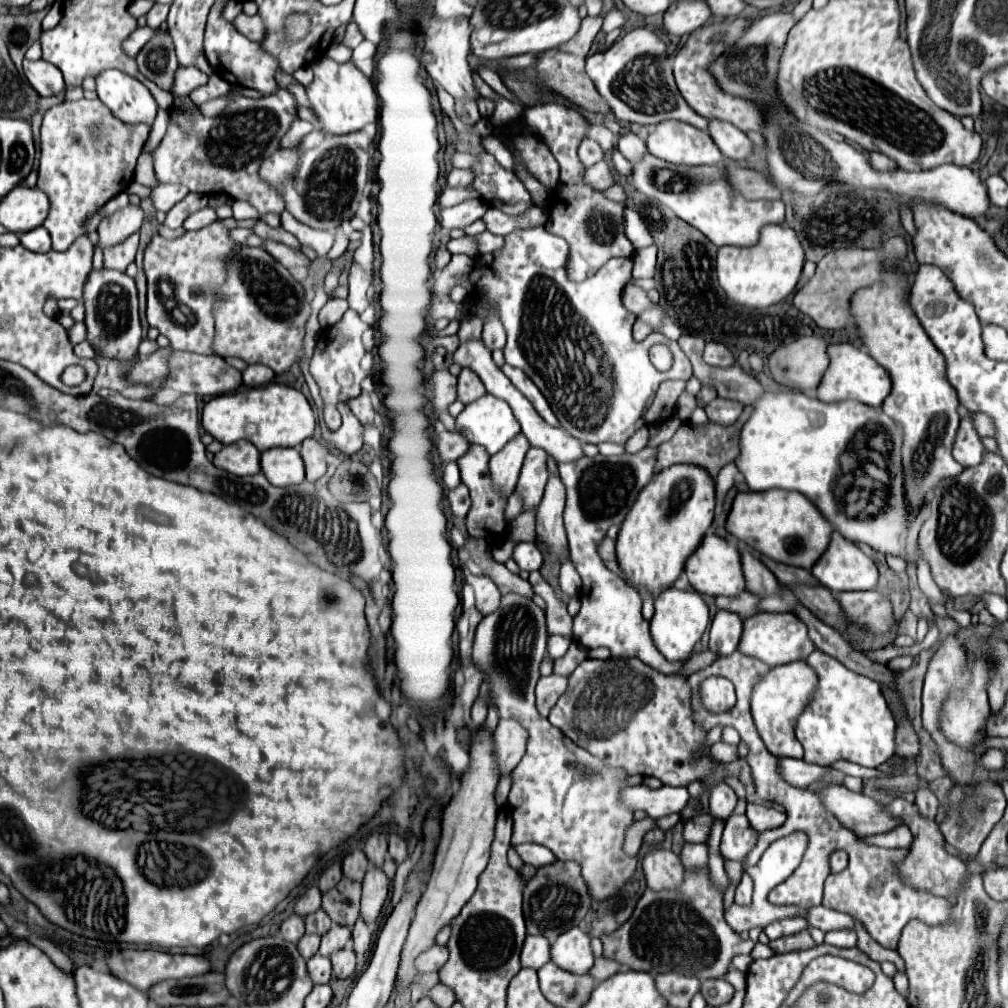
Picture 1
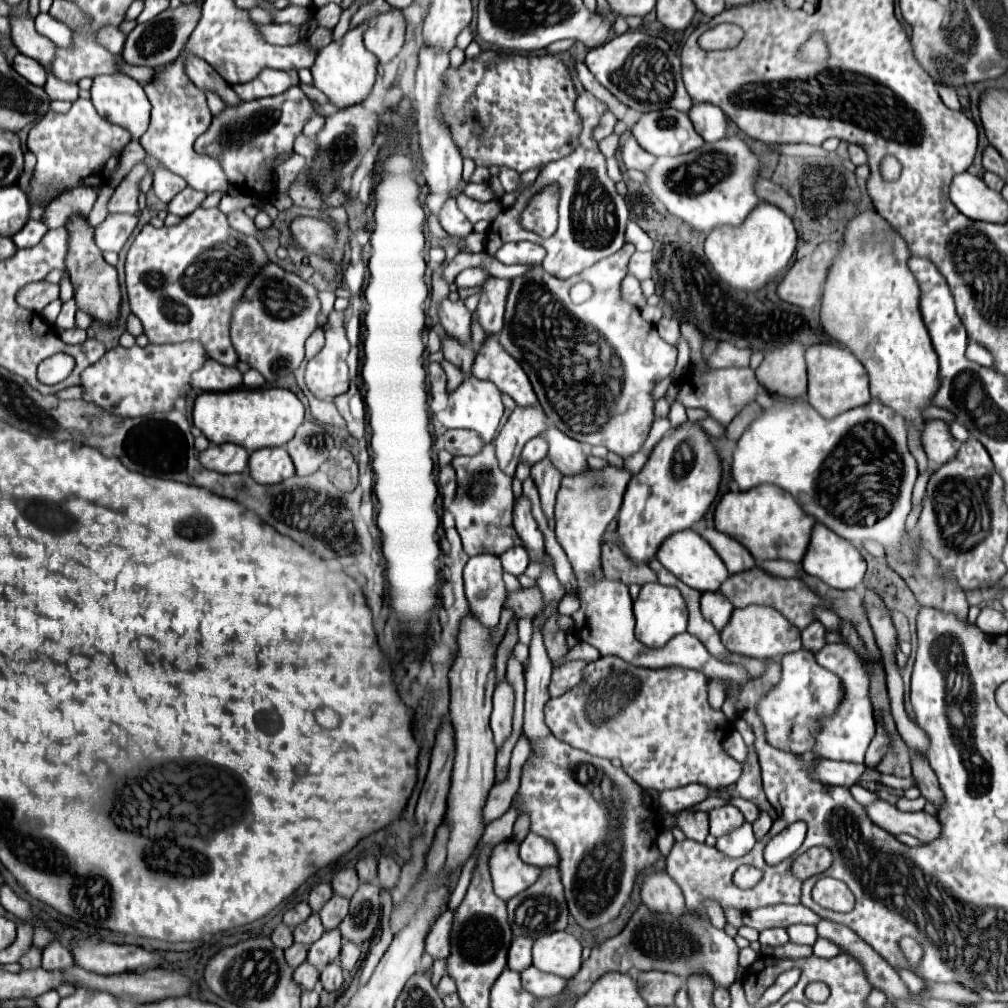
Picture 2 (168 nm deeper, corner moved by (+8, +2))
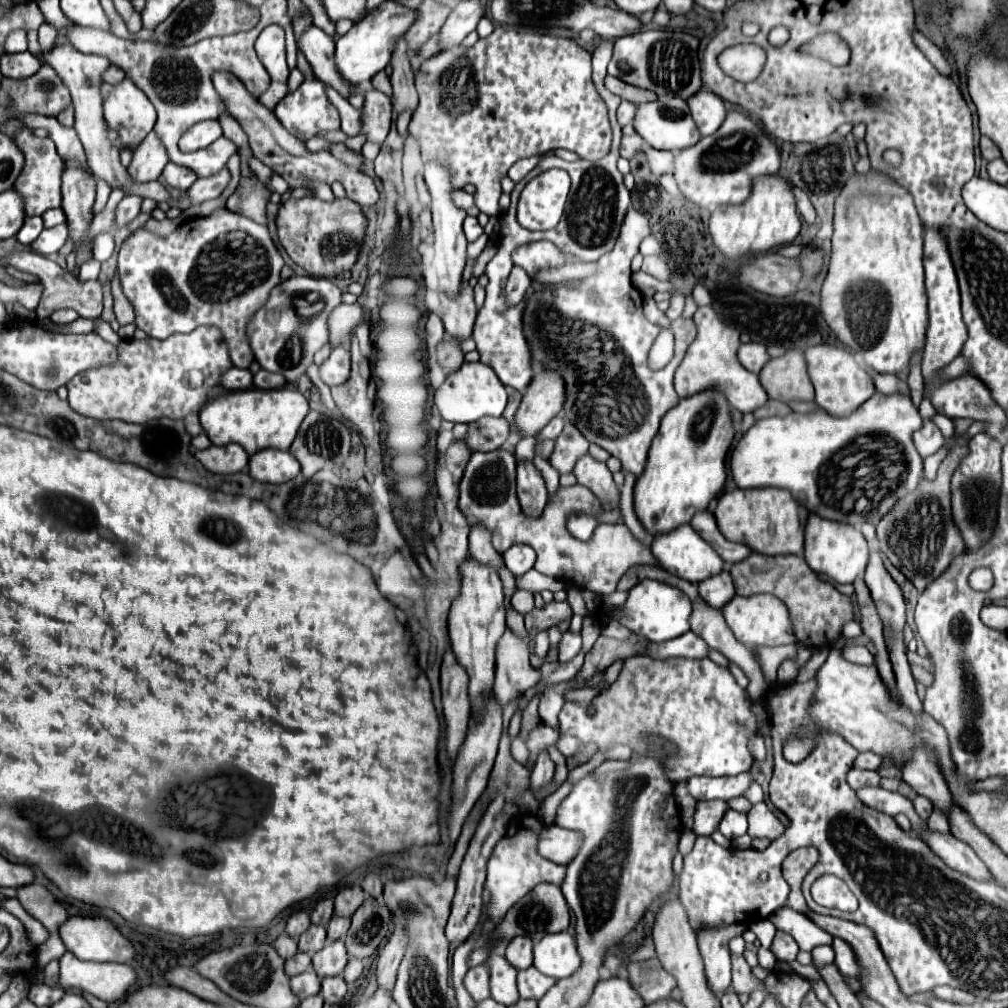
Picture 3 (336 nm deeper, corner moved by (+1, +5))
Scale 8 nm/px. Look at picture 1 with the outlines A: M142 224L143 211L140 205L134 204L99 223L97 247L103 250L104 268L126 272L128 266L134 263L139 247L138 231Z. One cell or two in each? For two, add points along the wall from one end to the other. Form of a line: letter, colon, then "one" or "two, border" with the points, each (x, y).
A: two, border (137, 233), (128, 236), (120, 243), (103, 251)

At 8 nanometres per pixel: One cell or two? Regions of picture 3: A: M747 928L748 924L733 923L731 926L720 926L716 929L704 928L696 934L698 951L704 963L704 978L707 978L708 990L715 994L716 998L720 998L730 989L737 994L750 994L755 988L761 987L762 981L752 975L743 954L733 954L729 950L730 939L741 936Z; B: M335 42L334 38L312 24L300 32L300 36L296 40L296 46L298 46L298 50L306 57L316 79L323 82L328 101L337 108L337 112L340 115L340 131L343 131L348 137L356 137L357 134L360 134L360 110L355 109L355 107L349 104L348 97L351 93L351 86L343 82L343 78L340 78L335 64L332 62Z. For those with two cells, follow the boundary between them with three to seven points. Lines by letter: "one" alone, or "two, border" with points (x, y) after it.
A: two, border (730, 952), (731, 970), (731, 988)
B: two, border (324, 84), (329, 84), (347, 98)

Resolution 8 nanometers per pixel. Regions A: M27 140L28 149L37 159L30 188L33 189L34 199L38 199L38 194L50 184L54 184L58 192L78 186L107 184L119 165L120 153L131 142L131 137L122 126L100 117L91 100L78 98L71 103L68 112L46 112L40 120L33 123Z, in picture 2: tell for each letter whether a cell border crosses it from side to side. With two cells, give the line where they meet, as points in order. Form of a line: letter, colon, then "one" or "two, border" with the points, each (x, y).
A: one

